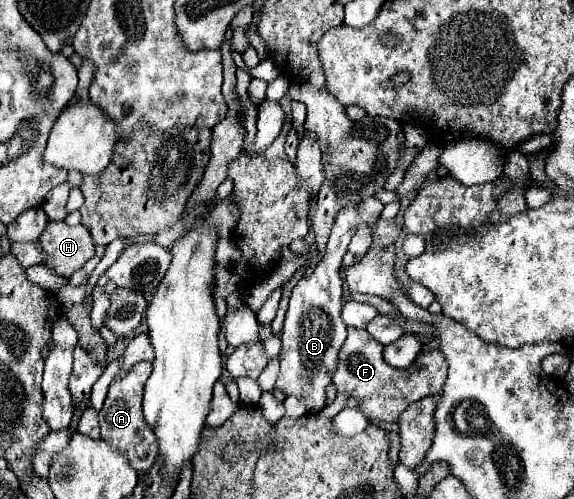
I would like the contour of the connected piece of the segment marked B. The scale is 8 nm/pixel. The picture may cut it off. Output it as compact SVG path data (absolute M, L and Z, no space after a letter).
M354 205L344 207L330 233L326 255L316 265L316 269L305 275L294 285L288 301L288 311L284 317L284 327L280 333L280 371L276 387L284 395L294 395L304 399L310 413L318 413L326 405L326 387L336 371L338 351L346 339L346 325L340 317L342 309L343 280L340 276L342 257L358 225L358 209Z

